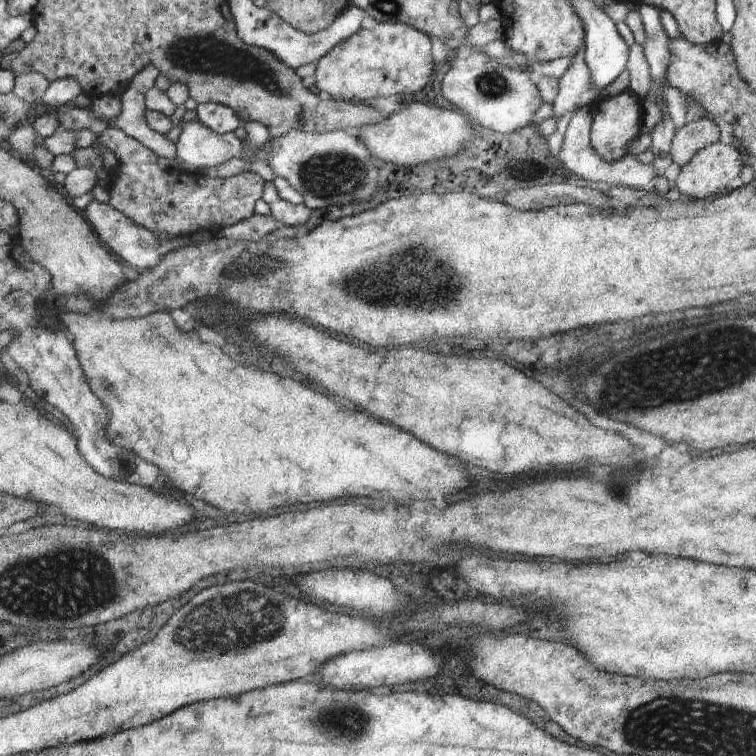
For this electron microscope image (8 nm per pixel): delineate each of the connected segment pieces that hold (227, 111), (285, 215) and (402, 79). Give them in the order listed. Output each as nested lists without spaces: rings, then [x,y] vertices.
[[[201,103],[197,106],[196,112],[203,124],[222,136],[234,133],[242,126],[242,120],[235,110],[221,103]]]
[[[266,181],[263,200],[270,207],[271,214],[283,225],[302,228],[303,224],[309,222],[309,218],[316,216],[305,204],[294,205],[283,200],[274,181]]]
[[[377,22],[373,29],[361,29],[317,62],[315,86],[328,96],[352,102],[393,94],[407,98],[421,92],[437,75],[429,37],[424,31],[405,23]]]

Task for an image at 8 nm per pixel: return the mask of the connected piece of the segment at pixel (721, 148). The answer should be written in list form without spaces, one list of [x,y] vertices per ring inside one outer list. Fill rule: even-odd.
[[[717,141],[705,148],[699,149],[681,168],[674,182],[684,199],[702,201],[708,196],[719,196],[731,190],[727,190],[729,182],[739,176],[741,170],[741,156],[732,145],[724,145]]]

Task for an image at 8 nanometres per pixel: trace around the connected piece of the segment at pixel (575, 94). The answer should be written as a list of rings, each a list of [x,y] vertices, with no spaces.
[[[583,43],[570,58],[567,70],[559,78],[559,91],[552,104],[556,118],[565,112],[575,112],[598,98],[599,92],[590,89],[588,70],[584,63]]]

